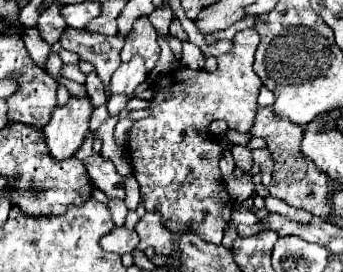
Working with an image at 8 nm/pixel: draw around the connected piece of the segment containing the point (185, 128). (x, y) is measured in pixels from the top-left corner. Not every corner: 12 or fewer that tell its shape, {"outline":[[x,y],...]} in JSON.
{"outline":[[259,33],[215,73],[163,75],[127,141],[145,207],[221,243],[231,197],[209,125],[249,133]]}

